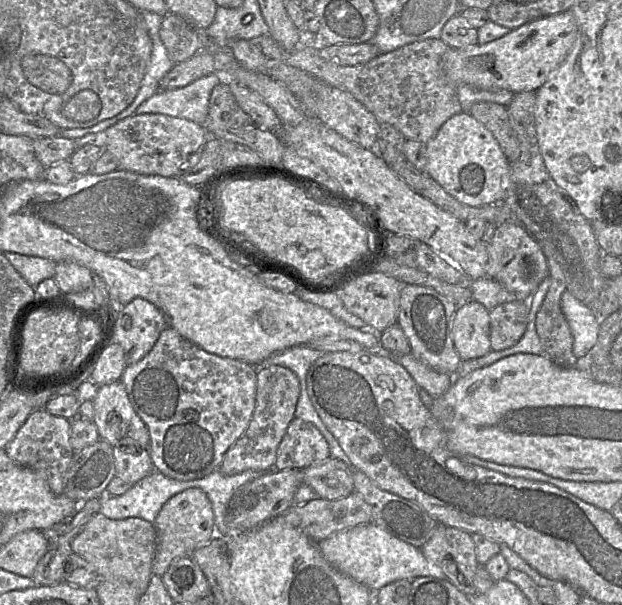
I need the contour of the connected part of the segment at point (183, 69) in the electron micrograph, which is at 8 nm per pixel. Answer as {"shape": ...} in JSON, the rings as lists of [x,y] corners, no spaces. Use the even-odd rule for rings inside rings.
{"shape":[[[199,52],[190,59],[175,64],[160,80],[159,91],[182,88],[195,80],[216,73],[214,55]]]}

